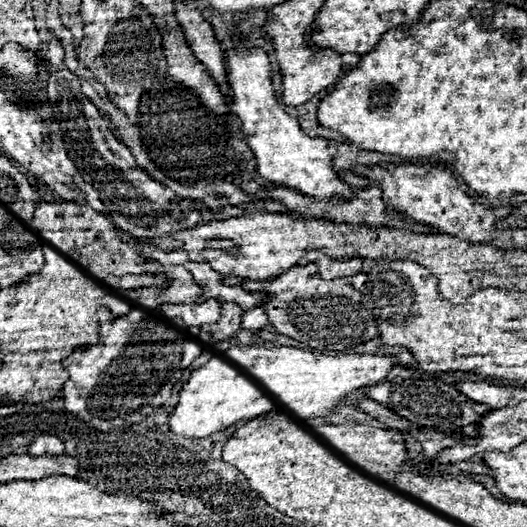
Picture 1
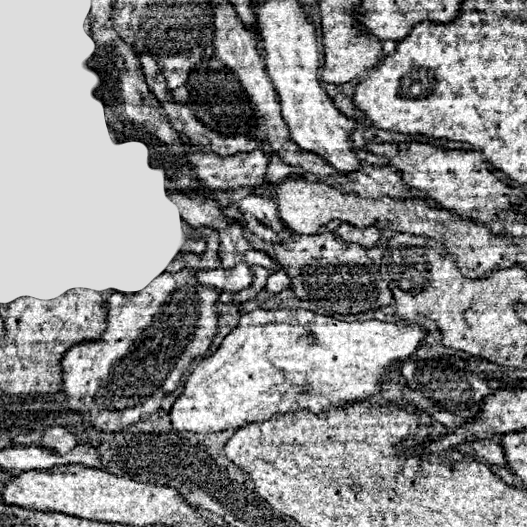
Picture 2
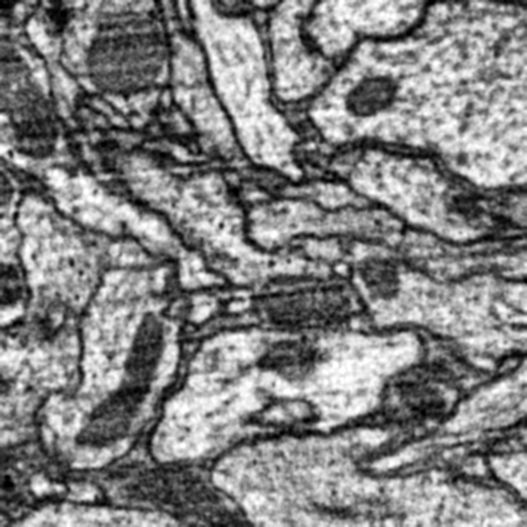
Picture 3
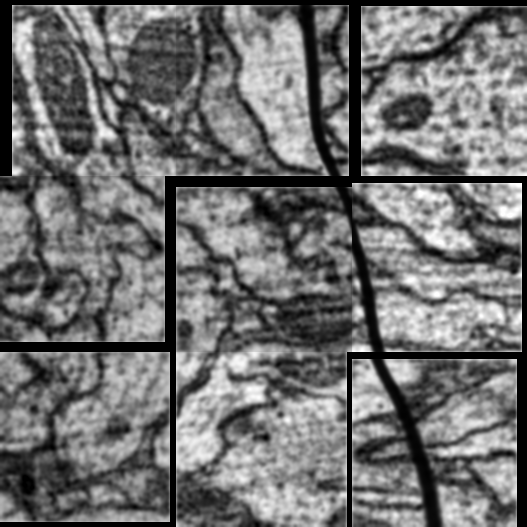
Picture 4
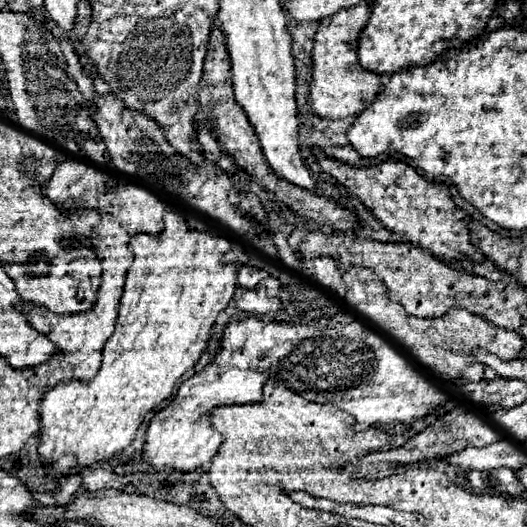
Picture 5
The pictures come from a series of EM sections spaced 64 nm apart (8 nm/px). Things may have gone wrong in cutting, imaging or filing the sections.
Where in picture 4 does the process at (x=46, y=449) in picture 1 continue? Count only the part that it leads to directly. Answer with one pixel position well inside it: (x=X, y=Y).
(x=65, y=501)

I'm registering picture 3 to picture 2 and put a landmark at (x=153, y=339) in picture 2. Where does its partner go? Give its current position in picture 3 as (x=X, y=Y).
(x=126, y=376)

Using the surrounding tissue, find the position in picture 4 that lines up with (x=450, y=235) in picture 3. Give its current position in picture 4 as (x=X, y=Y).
(x=462, y=260)

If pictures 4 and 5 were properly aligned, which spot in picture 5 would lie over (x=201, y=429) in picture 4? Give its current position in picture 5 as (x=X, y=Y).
(x=201, y=421)

